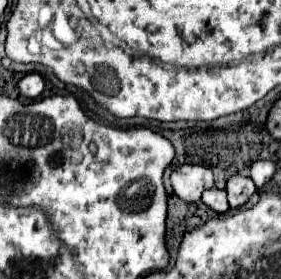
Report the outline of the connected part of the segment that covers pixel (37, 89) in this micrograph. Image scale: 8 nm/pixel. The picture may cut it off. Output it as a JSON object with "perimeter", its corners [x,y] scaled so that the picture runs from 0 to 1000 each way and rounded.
{"perimeter":[[[100,262],[93,276],[71,283],[64,319],[71,319],[71,333],[78,333],[85,348],[128,355],[128,348],[142,348],[142,333],[157,326],[157,283],[149,283],[142,262]]]}

